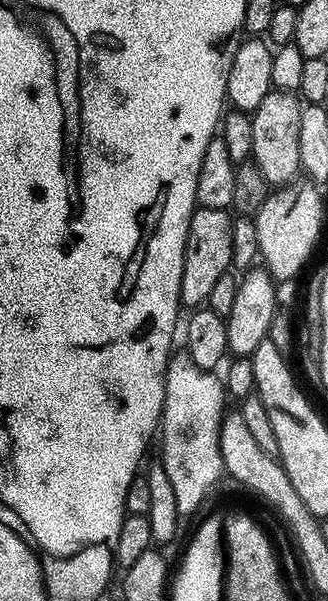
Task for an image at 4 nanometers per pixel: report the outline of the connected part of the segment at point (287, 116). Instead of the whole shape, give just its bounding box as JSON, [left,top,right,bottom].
[252,91,302,187]

